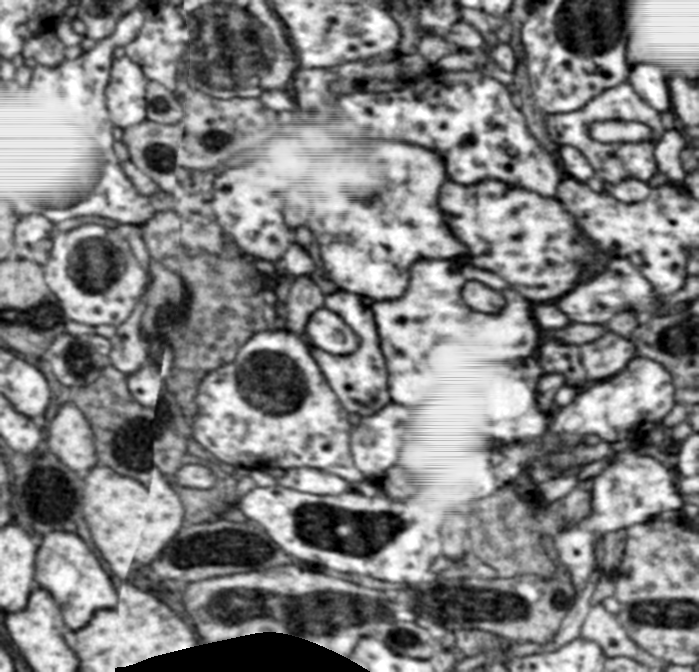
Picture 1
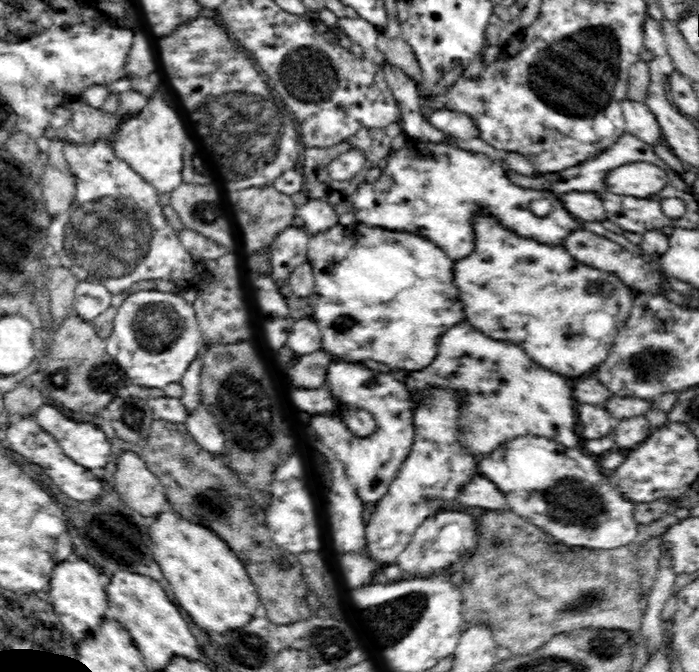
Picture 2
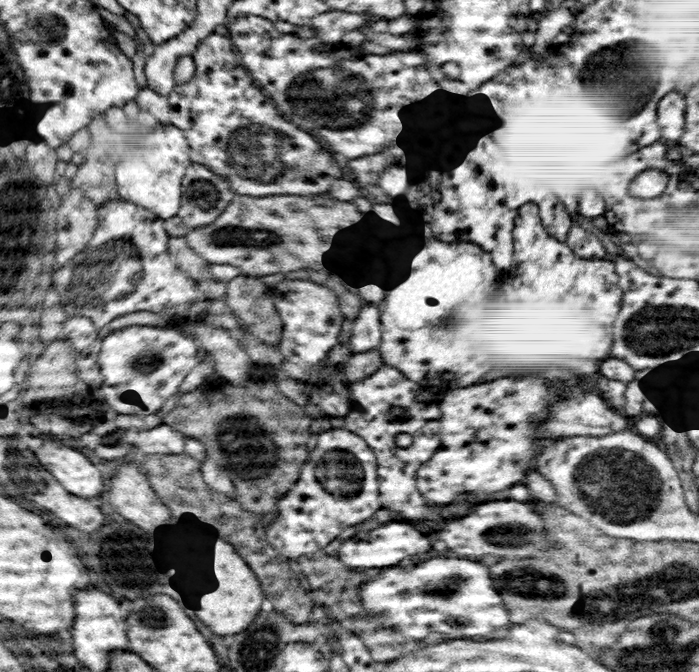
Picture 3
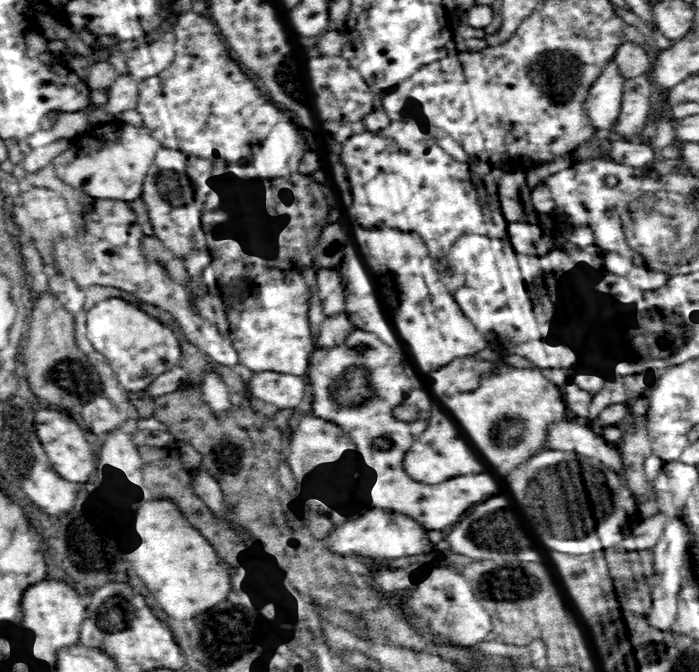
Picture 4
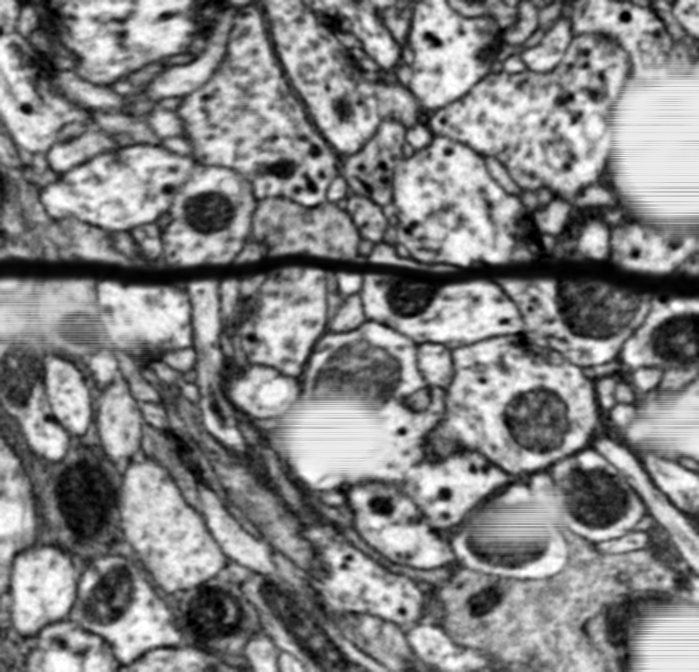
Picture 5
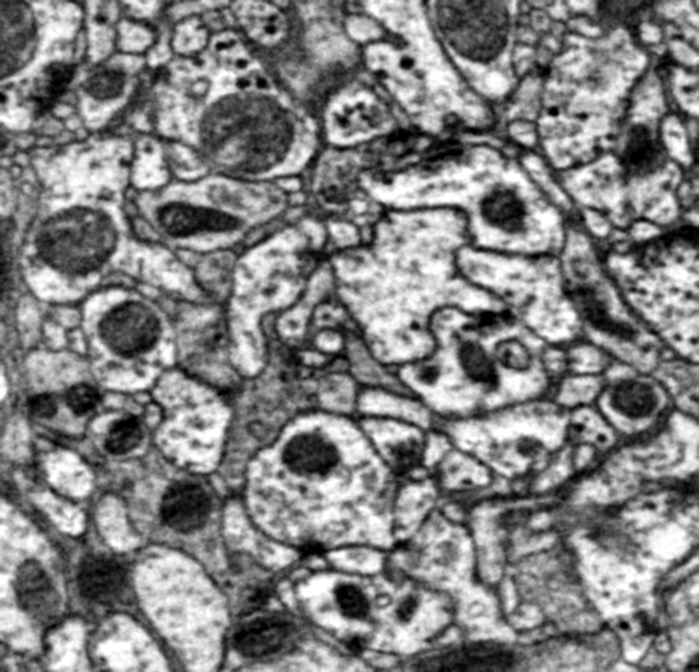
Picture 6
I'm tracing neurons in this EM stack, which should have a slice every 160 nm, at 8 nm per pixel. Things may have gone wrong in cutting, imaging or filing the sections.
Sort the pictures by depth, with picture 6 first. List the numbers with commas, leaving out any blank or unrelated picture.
6, 1, 2, 3, 4, 5

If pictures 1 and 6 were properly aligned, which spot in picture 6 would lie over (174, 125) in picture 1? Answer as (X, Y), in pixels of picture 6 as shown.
(200, 187)

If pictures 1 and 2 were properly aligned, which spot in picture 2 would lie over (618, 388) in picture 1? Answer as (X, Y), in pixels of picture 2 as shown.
(646, 458)

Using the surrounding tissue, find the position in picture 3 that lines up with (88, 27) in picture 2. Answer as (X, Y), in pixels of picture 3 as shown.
(101, 44)

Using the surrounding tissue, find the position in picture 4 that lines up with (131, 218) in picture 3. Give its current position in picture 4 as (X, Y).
(90, 206)

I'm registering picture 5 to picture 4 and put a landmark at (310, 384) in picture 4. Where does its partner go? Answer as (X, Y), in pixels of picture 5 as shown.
(308, 386)

